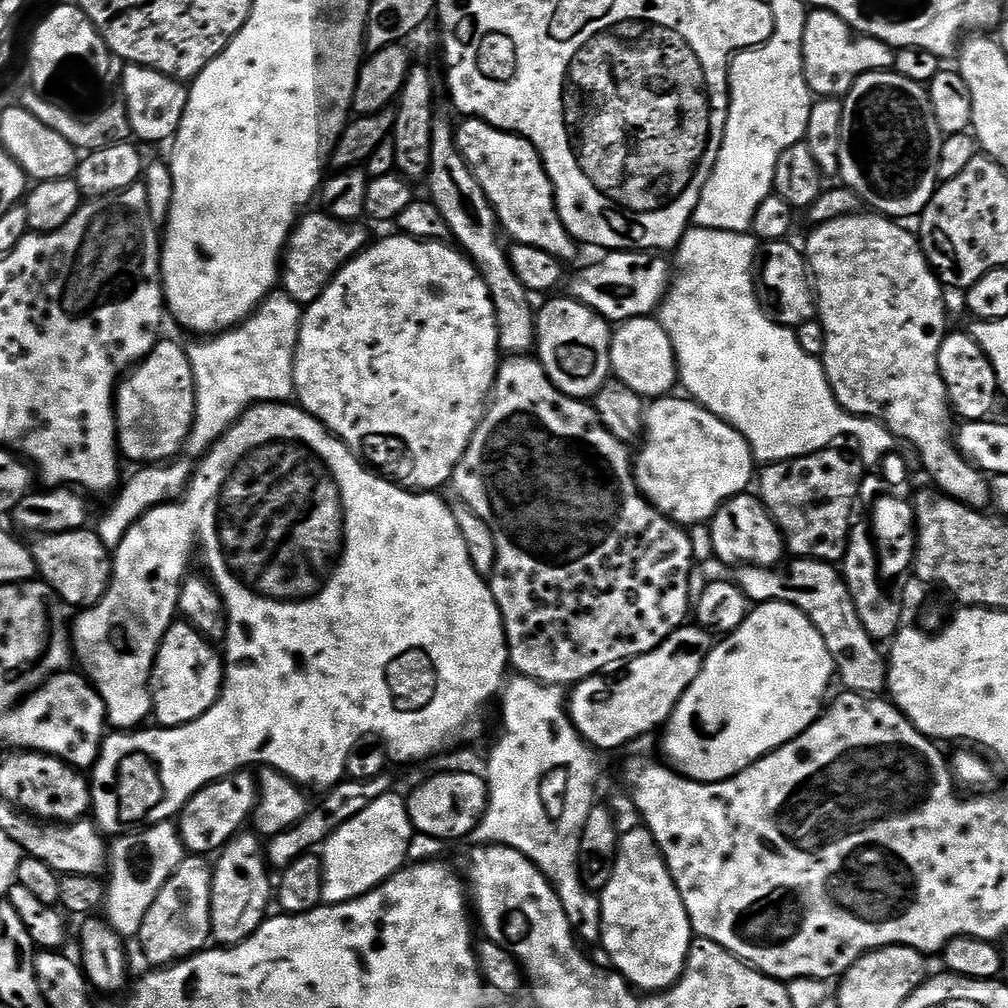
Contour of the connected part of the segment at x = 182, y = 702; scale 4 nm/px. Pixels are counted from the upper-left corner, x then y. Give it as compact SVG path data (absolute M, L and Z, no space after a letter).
M173 622L160 638L156 661L151 675L152 710L155 723L162 728L177 728L196 720L220 696L224 687L225 661L221 653L214 649L213 641L208 640L196 628L183 622Z

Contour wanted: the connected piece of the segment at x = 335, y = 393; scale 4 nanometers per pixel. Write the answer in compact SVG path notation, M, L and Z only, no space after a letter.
M395 235L388 236L377 244L376 241L369 243L364 251L359 252L349 264L345 264L344 269L324 287L319 298L303 309L292 375L296 387L294 396L299 407L309 412L319 424L323 424L356 457L375 469L379 475L402 488L432 492L440 490L443 484L447 485L451 481L474 430L484 416L485 407L492 395L492 385L496 382L496 370L502 360L498 342L498 322L490 290L486 290L486 282L459 247L439 240L421 240L414 236Z

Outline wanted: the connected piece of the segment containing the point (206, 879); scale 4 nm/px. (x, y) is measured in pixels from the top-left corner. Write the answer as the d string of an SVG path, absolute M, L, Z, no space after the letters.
M185 855L177 869L164 881L150 910L146 911L138 935L140 948L152 966L167 966L178 960L187 960L197 952L204 951L212 940L210 922L210 890L212 868L203 855Z

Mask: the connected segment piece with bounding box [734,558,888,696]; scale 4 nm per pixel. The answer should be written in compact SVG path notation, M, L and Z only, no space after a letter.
M796 558L791 561L788 572L783 572L783 567L763 568L760 564L745 564L735 569L734 582L742 590L742 594L753 605L769 604L777 600L786 602L806 614L810 622L822 634L826 642L826 650L832 659L832 666L838 680L844 683L843 687L850 692L860 692L864 696L874 696L885 691L888 682L888 666L885 657L880 656L877 641L862 626L862 618L858 618L858 610L854 606L854 598L850 594L848 584L843 578L841 569L835 563L827 560L809 560Z

